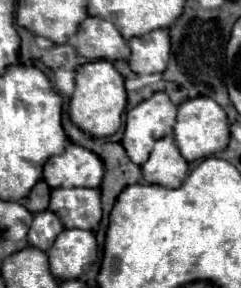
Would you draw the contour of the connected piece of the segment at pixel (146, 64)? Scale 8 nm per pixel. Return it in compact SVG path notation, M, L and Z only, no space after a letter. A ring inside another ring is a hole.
M153 30L145 36L129 40L131 56L129 66L137 74L155 74L167 68L169 60L169 34L167 30Z

